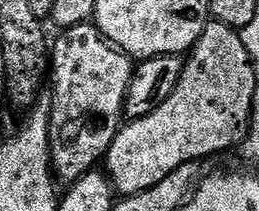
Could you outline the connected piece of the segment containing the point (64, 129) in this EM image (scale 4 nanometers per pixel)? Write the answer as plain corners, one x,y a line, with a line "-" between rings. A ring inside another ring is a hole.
89,22
86,24
79,24
78,26
70,26
63,29
59,33
60,37
55,37
54,43
50,48
50,88
52,84
52,100
50,99
50,111
48,113
48,145
50,146
50,154
52,155
52,167
51,171
54,173
57,181
65,180
65,185
71,186
75,180
80,180
87,174
87,172
93,171
97,167
96,164
105,159
110,150
110,146
114,142
114,138
120,132
122,127
122,121
125,119
124,103
126,102
126,94
128,93
128,87
132,81
132,70
134,67
134,61
131,56
127,56
119,48
115,48
103,34
100,33
100,29
96,27
95,23

